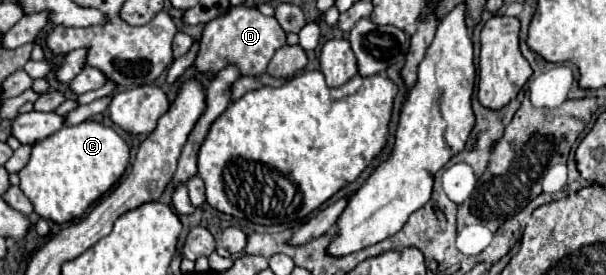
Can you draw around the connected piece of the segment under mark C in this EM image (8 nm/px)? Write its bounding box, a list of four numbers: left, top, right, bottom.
[19,120,127,224]

